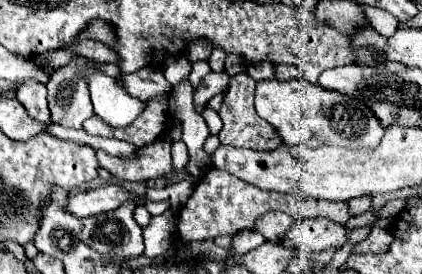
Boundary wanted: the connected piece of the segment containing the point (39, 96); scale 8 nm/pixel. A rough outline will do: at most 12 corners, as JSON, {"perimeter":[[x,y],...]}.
{"perimeter":[[28,82],[18,88],[16,98],[28,114],[50,124],[46,86]]}

